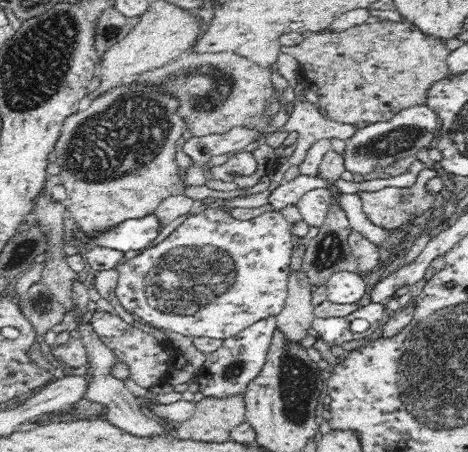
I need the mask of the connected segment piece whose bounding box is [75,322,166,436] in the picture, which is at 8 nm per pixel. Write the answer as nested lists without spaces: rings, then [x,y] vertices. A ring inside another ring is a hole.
[[[88,322],[78,325],[75,334],[86,347],[88,363],[90,364],[90,369],[85,375],[89,383],[89,388],[83,398],[108,408],[108,418],[112,420],[112,424],[118,426],[120,430],[132,434],[132,436],[162,436],[162,434],[166,434],[166,428],[162,424],[158,424],[156,420],[150,420],[150,418],[146,417],[146,414],[138,406],[138,398],[125,388],[124,382],[118,381],[118,379],[114,379],[110,375],[110,368],[117,361],[116,355],[111,348],[108,348],[100,340],[91,323]]]

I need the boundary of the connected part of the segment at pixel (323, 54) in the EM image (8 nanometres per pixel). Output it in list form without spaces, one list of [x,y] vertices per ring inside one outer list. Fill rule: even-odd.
[[[382,20],[343,32],[303,35],[302,42],[282,46],[282,52],[298,61],[303,81],[319,96],[319,108],[341,123],[389,121],[396,113],[424,105],[430,86],[449,72],[446,57],[451,50],[407,21]]]

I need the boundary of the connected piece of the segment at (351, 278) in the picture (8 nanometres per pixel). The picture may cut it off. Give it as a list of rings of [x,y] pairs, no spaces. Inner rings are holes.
[[[359,271],[335,272],[326,282],[327,300],[334,304],[354,304],[366,293],[366,283]]]

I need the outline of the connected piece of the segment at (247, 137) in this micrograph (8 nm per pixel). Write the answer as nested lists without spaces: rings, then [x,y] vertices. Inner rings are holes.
[[[234,126],[224,134],[209,134],[208,136],[191,137],[179,149],[192,159],[192,165],[186,169],[186,184],[204,185],[206,179],[204,171],[210,166],[212,156],[236,154],[244,149],[250,142],[260,136],[258,130],[245,126]]]

